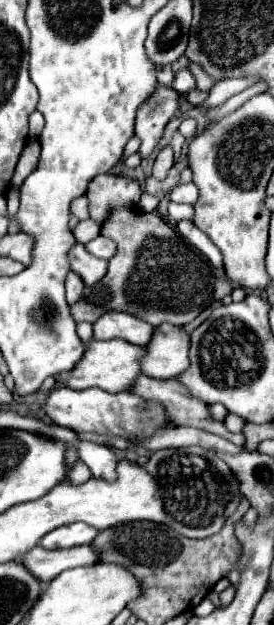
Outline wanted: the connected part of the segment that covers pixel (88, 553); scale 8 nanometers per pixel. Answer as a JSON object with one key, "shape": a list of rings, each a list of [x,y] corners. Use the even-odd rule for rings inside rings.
{"shape":[[[83,544],[63,550],[45,550],[35,546],[33,550],[25,552],[19,558],[33,576],[37,576],[41,582],[49,582],[55,576],[59,576],[63,570],[95,564],[99,560],[99,550],[93,544],[87,546]]]}

